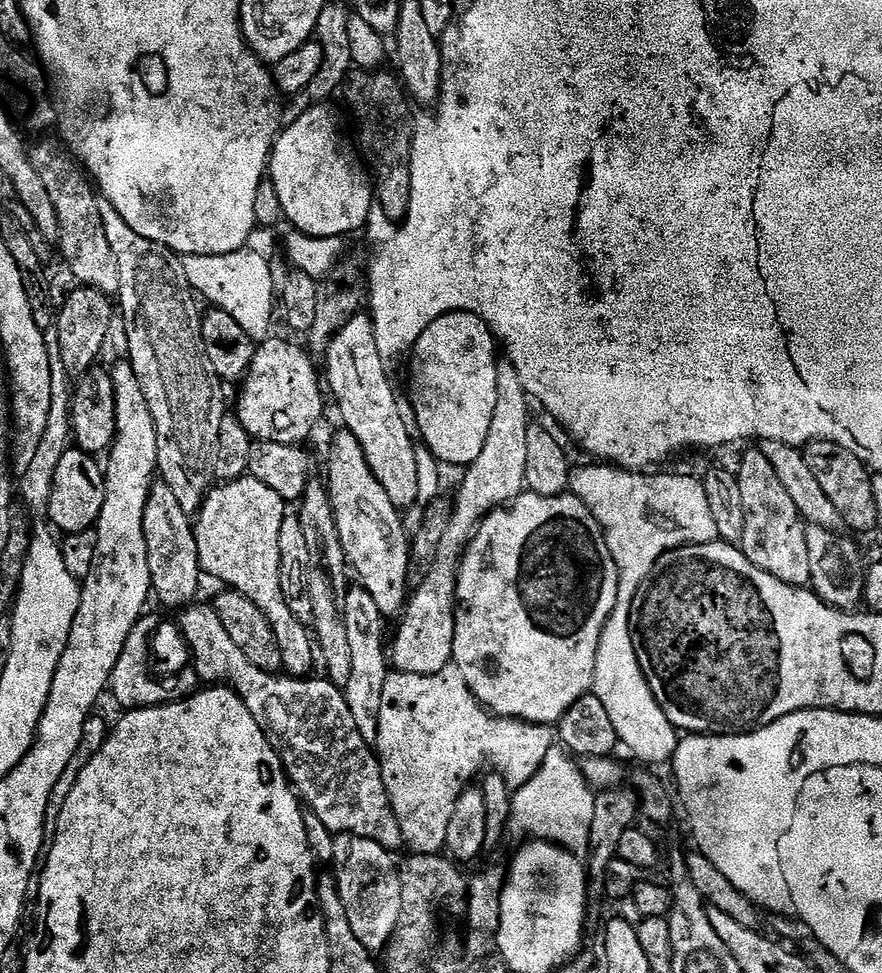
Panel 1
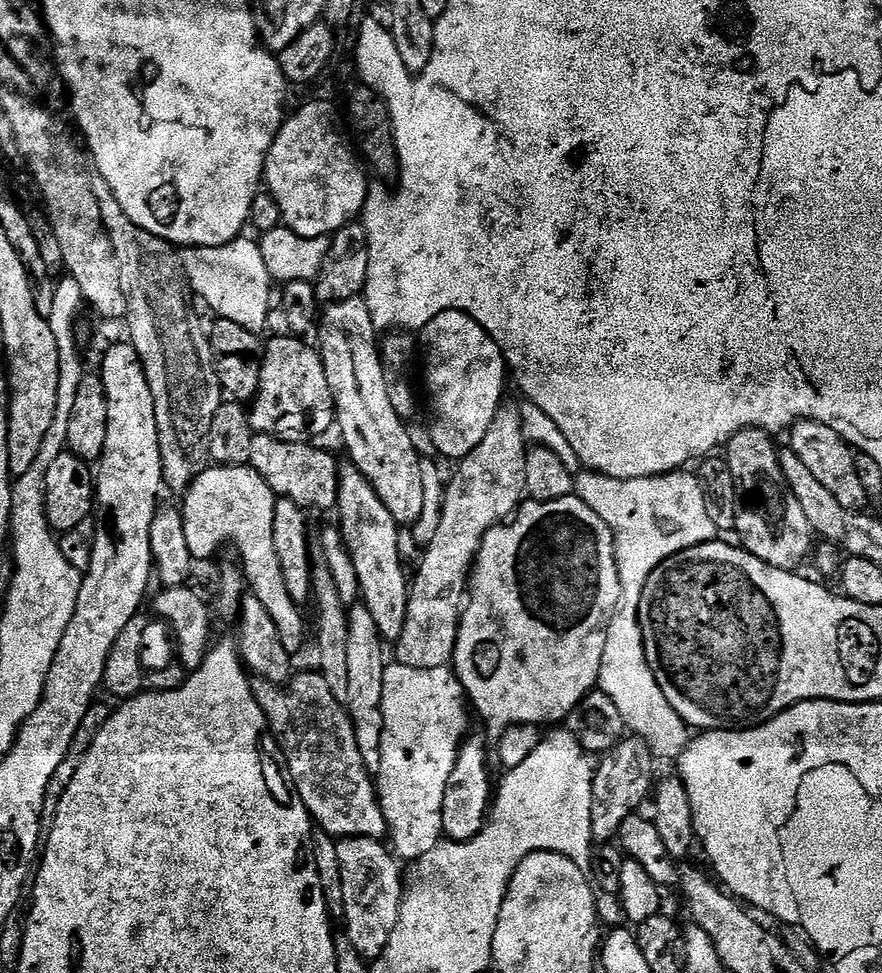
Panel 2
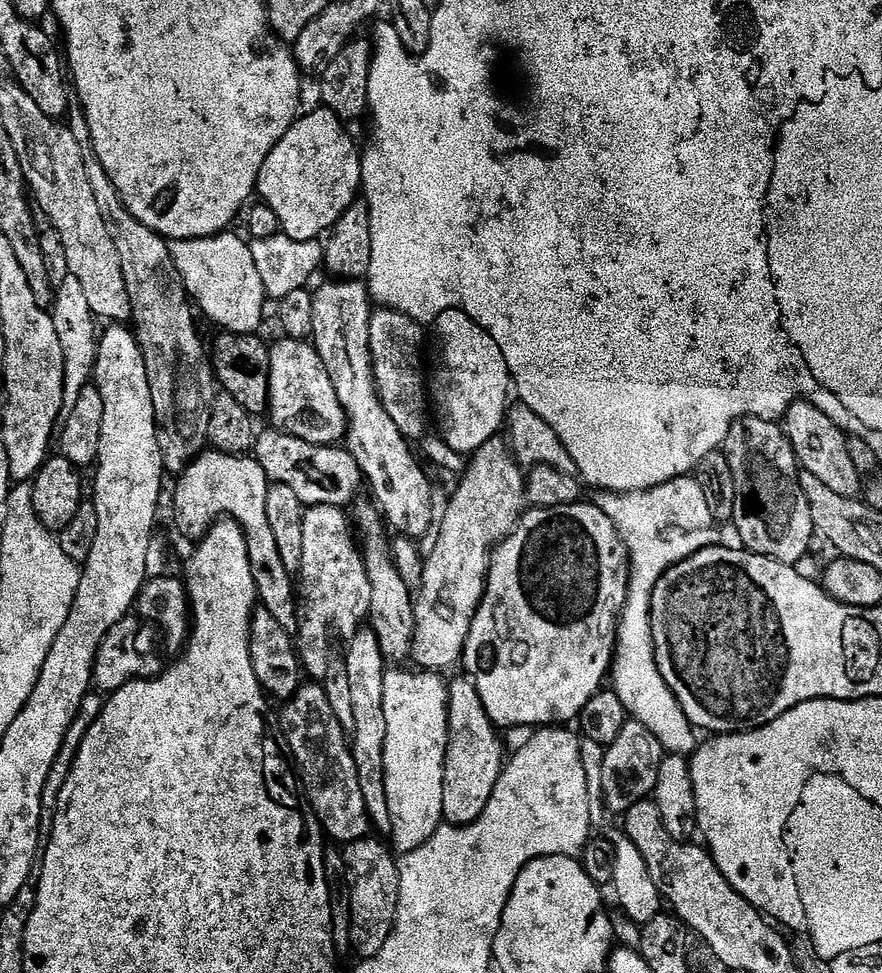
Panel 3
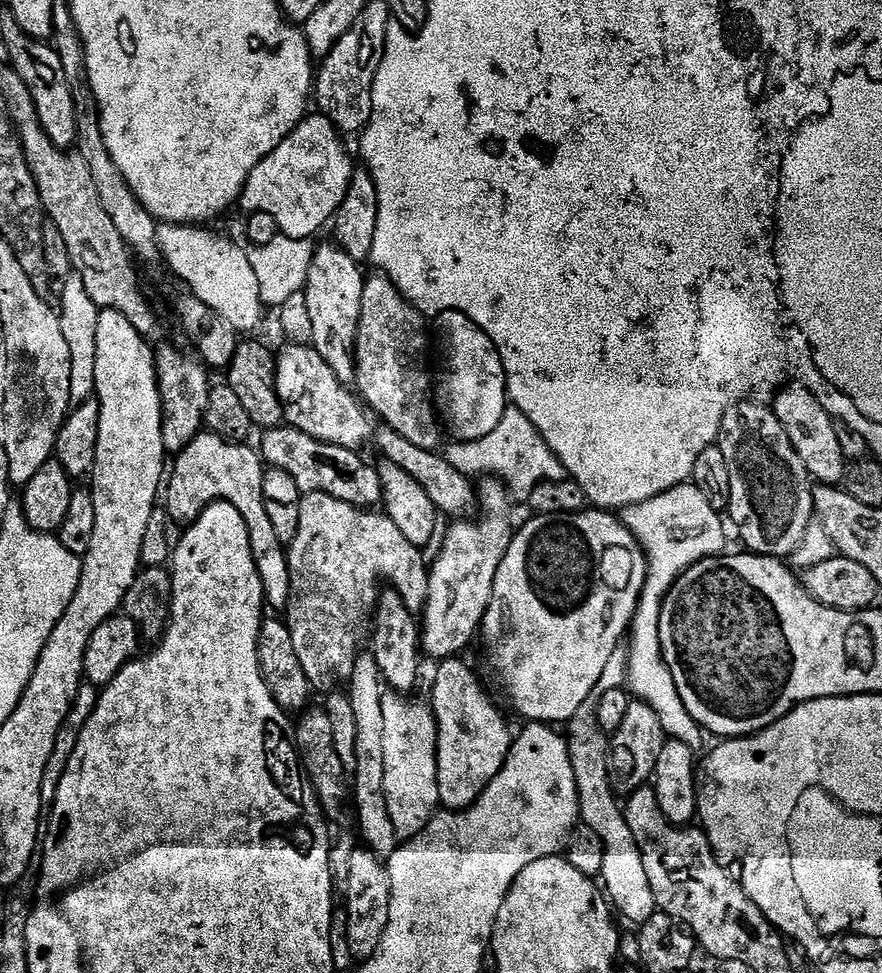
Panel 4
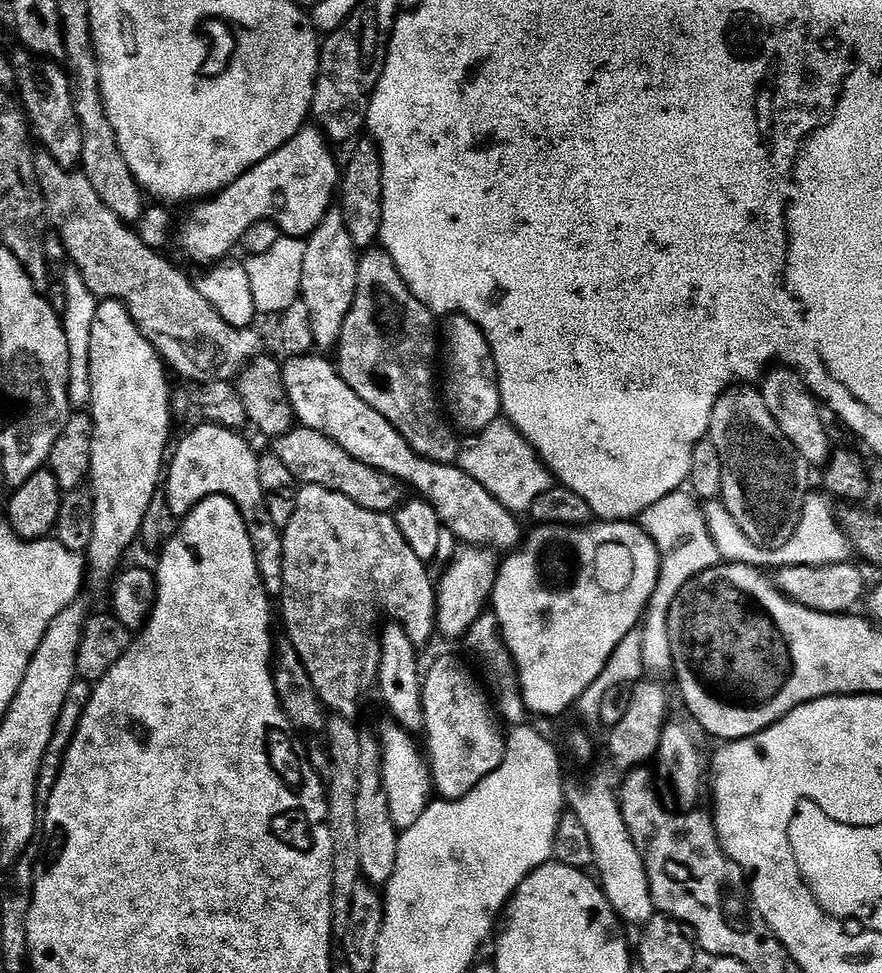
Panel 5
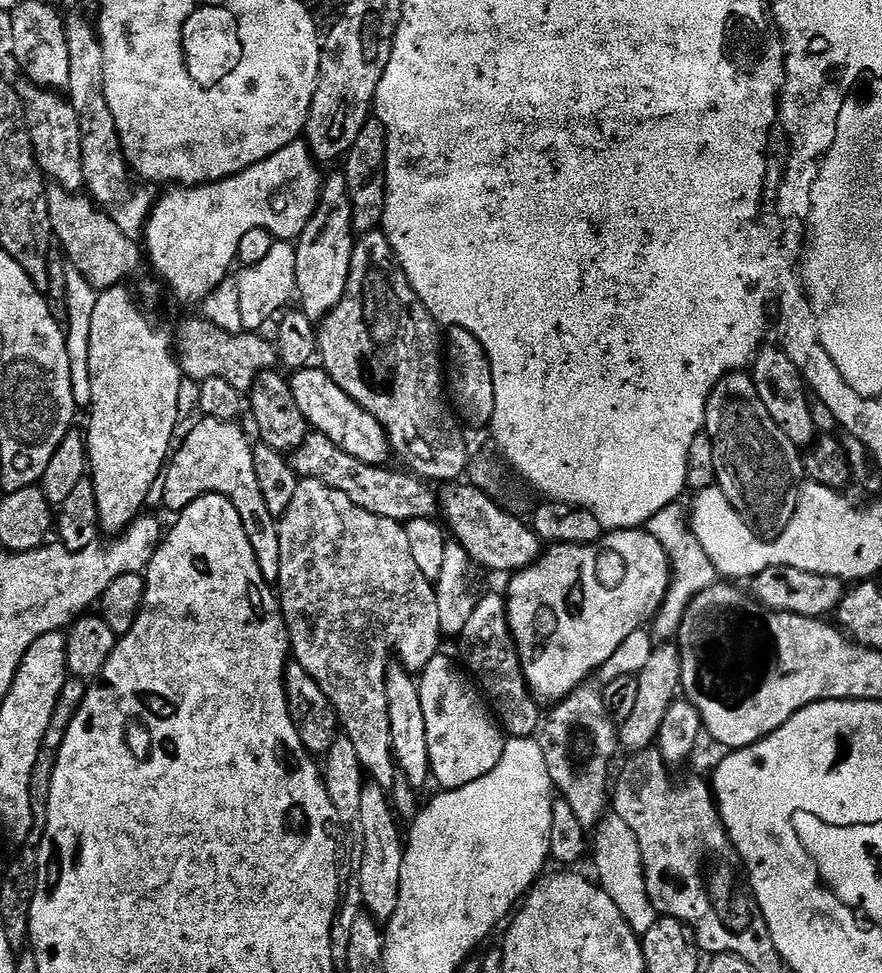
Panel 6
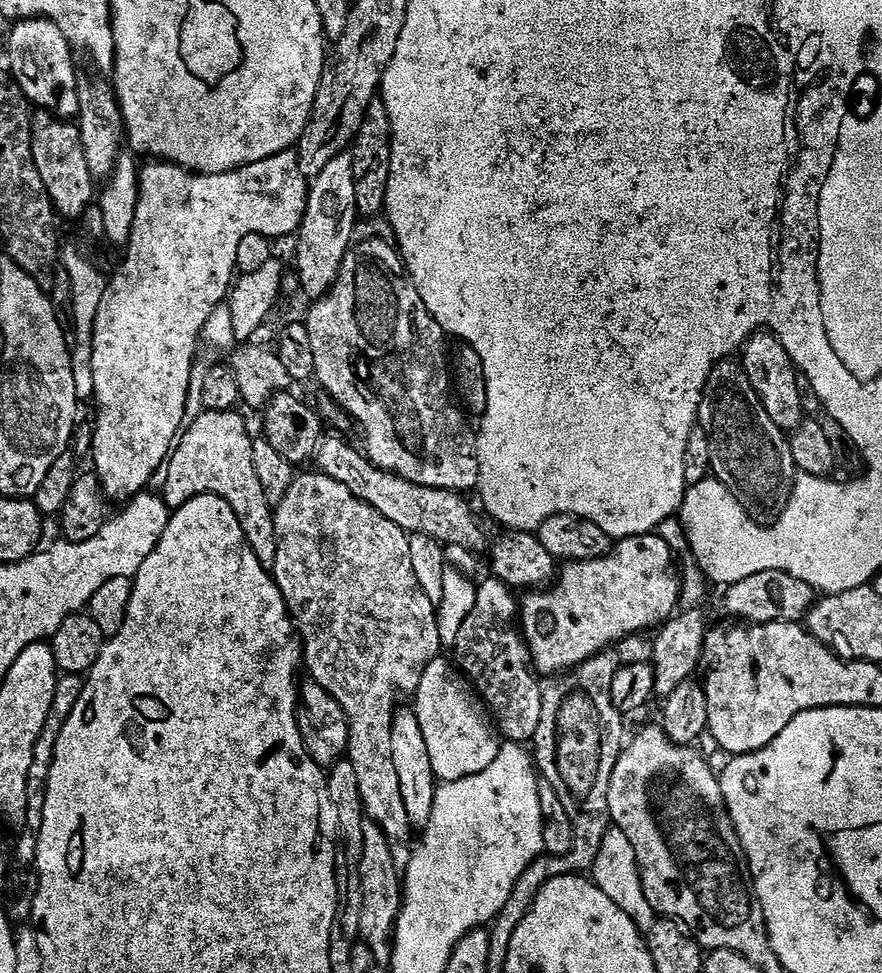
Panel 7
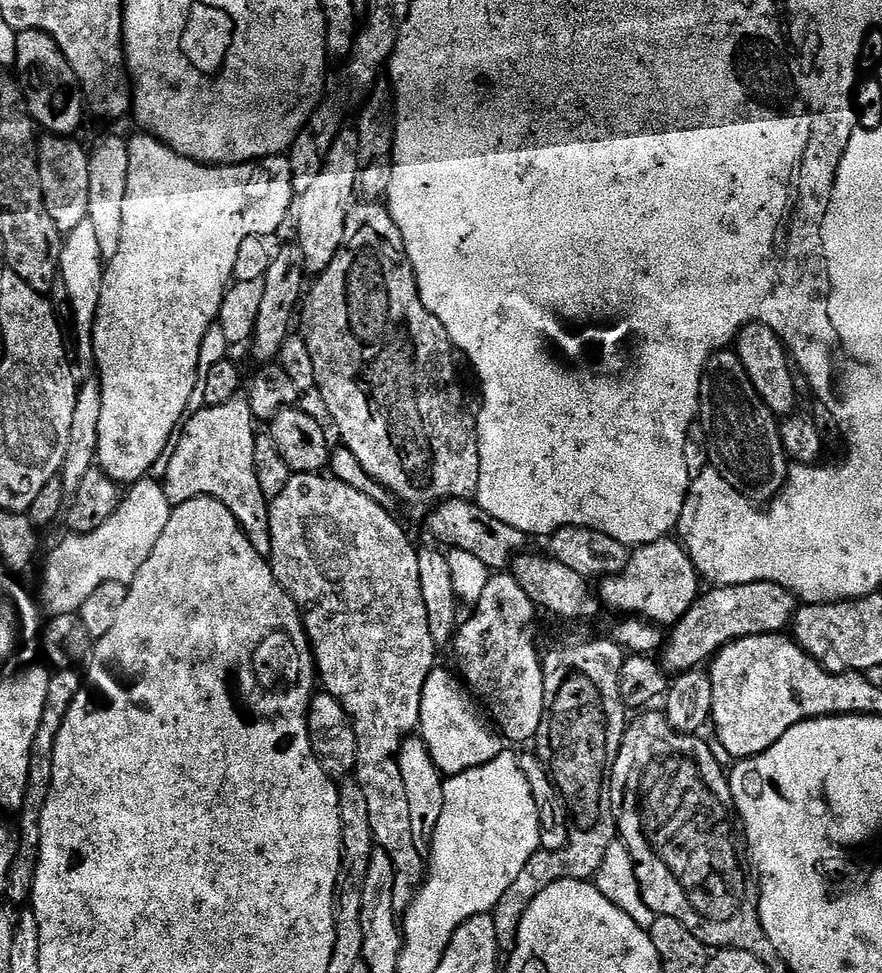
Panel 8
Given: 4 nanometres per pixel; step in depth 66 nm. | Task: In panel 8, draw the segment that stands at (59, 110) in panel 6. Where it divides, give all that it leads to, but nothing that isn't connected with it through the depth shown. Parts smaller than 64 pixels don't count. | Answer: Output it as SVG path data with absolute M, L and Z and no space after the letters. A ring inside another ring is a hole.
M51 134L41 135L36 144L36 157L38 158L38 178L42 182L42 194L46 202L46 214L54 218L54 226L62 234L67 234L78 226L78 222L88 219L90 210L90 160L89 149L84 149L82 145L72 136L54 136Z

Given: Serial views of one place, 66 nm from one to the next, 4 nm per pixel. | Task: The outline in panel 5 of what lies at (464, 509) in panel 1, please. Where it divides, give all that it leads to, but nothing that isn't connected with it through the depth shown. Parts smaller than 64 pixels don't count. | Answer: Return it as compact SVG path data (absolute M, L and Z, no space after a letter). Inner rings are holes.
M464 546L448 564L436 589L436 632L448 640L459 641L486 611L486 601L496 585L498 556L487 548ZM497 559L497 560L496 560Z

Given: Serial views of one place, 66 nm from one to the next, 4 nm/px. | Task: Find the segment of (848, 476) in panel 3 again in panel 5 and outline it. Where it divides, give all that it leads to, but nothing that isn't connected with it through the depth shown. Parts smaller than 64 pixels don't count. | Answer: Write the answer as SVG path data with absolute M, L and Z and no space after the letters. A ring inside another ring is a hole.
M776 366L763 377L759 390L766 398L766 410L778 422L782 434L794 446L794 450L803 458L804 463L809 466L823 466L828 463L828 457L834 451L834 445L826 436L825 427L819 417L820 404L812 391L804 384L797 372L792 368Z

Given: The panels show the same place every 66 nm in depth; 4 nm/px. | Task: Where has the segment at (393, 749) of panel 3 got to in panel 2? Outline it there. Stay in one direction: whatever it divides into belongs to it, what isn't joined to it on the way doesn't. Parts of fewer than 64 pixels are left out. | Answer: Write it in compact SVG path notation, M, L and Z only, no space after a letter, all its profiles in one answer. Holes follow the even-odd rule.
M451 667L431 668L415 678L408 684L412 704L404 701L399 686L392 682L385 683L382 690L384 733L378 773L378 795L388 823L391 851L401 861L409 862L430 854L444 836L442 806L446 786L456 769L460 745L470 732L470 704Z

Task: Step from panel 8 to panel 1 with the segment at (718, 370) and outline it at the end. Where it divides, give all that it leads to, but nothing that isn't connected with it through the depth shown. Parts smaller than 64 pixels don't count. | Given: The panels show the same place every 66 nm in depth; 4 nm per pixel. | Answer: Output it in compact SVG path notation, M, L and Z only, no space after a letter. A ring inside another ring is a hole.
M759 450L746 453L740 460L736 477L742 490L742 506L746 514L746 526L738 544L746 558L750 558L750 562L763 572L769 572L787 584L811 585L810 546L806 521L800 515L798 506L794 506L794 498L790 498L786 486L782 486L766 454Z

